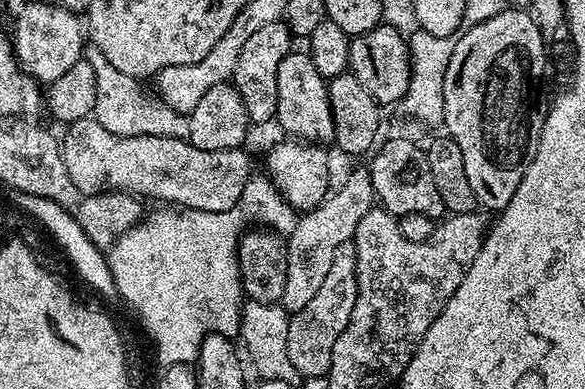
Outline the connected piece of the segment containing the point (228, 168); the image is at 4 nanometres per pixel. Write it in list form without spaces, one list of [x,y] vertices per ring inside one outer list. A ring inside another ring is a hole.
[[[91,115],[68,124],[64,131],[60,151],[65,171],[73,185],[86,195],[116,190],[171,201],[184,210],[227,212],[239,203],[253,173],[244,148],[197,149],[186,139],[167,135],[113,134]]]

